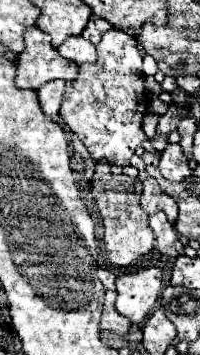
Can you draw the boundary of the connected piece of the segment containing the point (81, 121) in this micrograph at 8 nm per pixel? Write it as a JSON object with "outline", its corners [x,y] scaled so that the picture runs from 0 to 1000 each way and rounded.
{"outline":[[[550,82],[510,99],[500,121],[480,127],[490,172],[470,183],[400,183],[390,217],[340,234],[340,251],[320,262],[300,330],[310,341],[370,369],[400,397],[450,425],[460,448],[510,454],[530,448],[550,465],[640,465],[670,425],[730,397],[730,375],[710,369],[710,330],[740,307],[740,273],[720,251],[720,211],[710,211],[710,149],[690,144],[690,127],[670,104],[630,99],[600,82]]]}

